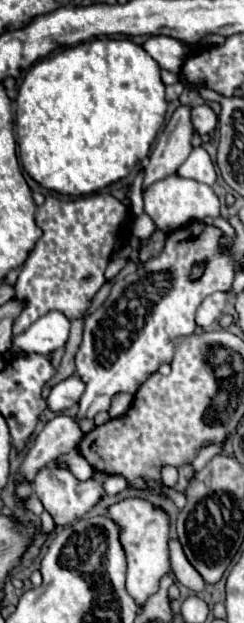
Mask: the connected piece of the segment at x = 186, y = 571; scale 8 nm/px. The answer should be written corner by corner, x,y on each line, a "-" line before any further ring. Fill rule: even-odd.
170,538
168,548
170,548
170,568
176,576
176,580
194,592
200,592
204,588
204,578
198,574
198,570
194,570
194,566
184,556
180,542

